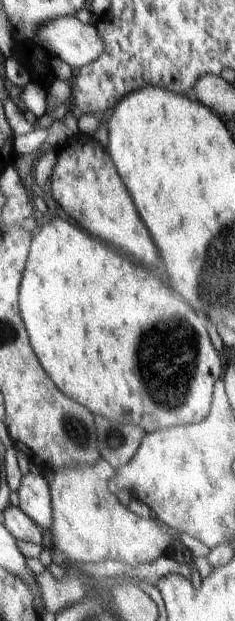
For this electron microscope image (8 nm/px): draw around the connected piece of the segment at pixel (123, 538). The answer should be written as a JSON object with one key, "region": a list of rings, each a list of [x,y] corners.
{"region":[[[102,457],[92,466],[68,466],[56,472],[49,485],[53,544],[70,561],[88,564],[120,560],[128,566],[142,566],[156,562],[164,555],[173,555],[172,550],[180,533],[166,530],[154,518],[140,518],[122,505],[118,497],[108,490],[108,481],[115,476],[116,469]]]}

